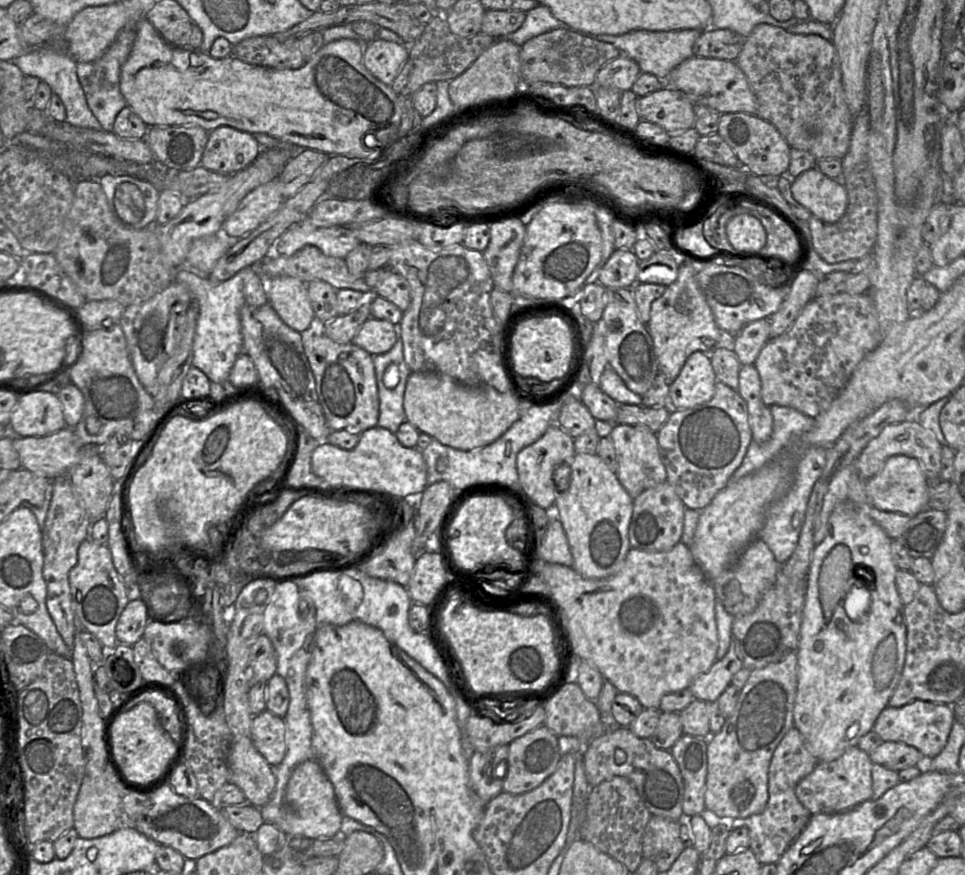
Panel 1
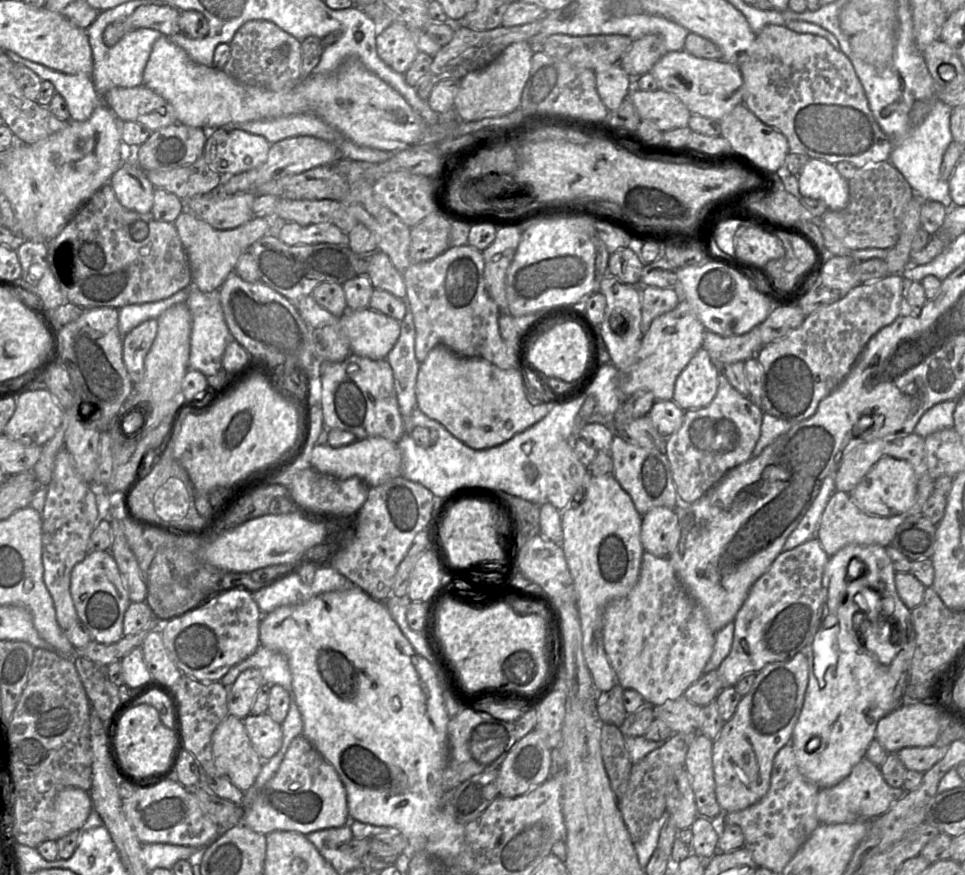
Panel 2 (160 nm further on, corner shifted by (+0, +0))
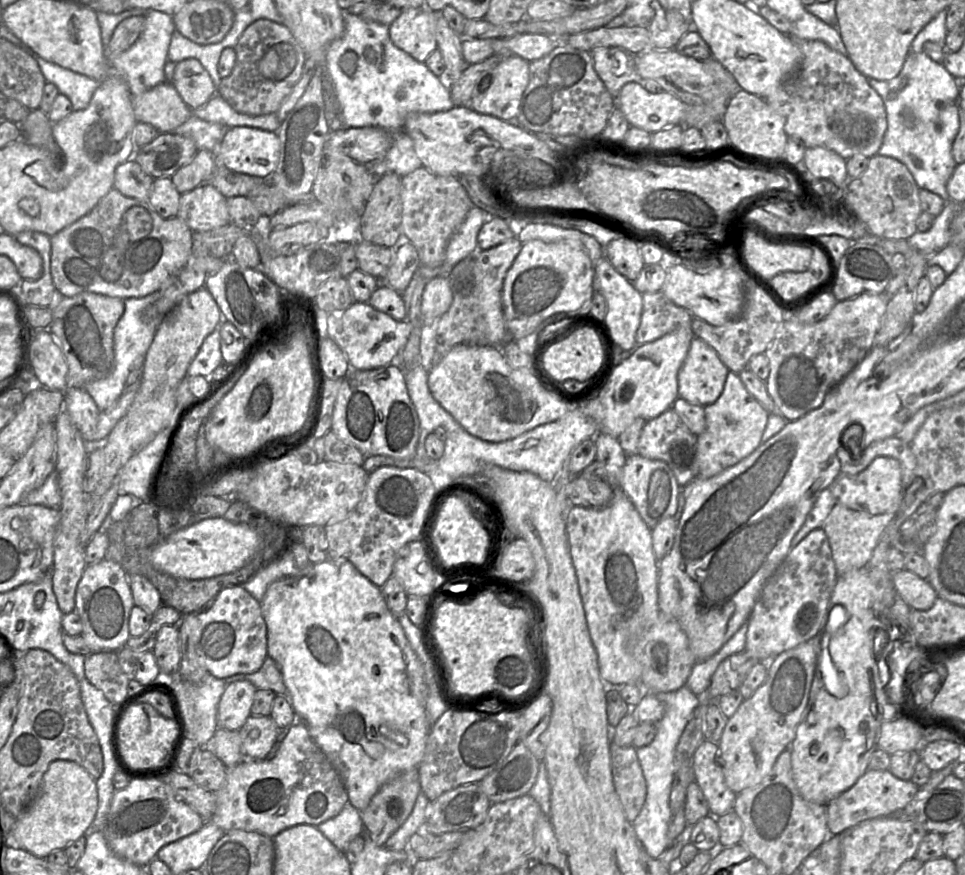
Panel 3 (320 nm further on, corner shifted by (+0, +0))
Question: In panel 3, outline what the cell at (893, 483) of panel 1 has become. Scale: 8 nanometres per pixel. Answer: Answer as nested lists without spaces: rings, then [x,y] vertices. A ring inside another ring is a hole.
[[[876,457],[865,470],[857,475],[841,473],[829,488],[836,503],[851,510],[871,515],[897,513],[903,499],[901,466],[893,457]]]

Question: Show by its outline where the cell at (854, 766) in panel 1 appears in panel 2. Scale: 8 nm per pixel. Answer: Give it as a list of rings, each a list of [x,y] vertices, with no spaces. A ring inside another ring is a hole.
[[[864,757],[840,783],[819,790],[816,815],[821,824],[870,822],[885,814],[905,793],[903,787],[889,786],[883,778],[880,767]]]

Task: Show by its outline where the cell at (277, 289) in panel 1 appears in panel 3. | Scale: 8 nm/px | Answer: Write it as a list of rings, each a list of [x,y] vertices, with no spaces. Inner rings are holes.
[[[354,301],[345,311],[327,317],[327,336],[344,352],[352,370],[372,370],[391,365],[393,357],[406,345],[411,331],[409,321],[396,321],[368,302]]]

